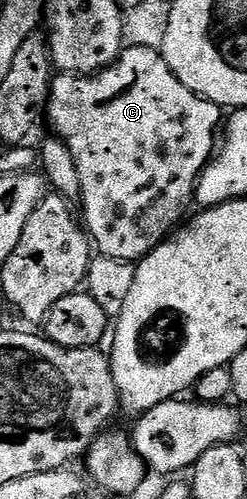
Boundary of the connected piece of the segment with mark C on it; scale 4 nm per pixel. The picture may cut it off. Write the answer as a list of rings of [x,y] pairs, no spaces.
[[[132,46],[123,48],[117,61],[90,76],[59,72],[51,80],[44,117],[54,128],[53,136],[59,137],[76,159],[82,188],[80,204],[86,212],[84,225],[93,248],[101,256],[137,263],[161,245],[191,212],[198,177],[216,152],[224,109],[184,87],[159,50]]]

